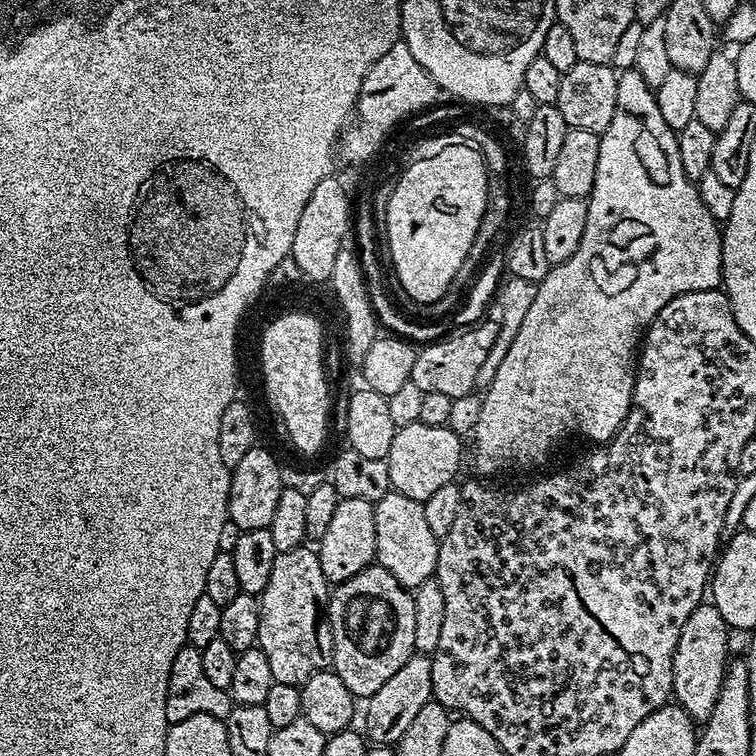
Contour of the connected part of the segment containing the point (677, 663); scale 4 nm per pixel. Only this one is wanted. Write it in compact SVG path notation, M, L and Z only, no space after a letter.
M701 602L694 614L686 618L686 626L682 626L672 663L672 696L675 703L684 708L689 718L695 722L708 720L714 710L714 704L718 702L722 678L730 663L728 635L728 623L710 602Z

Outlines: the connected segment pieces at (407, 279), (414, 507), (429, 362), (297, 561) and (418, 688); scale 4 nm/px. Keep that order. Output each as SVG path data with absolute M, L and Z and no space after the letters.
M448 148L441 152L436 161L425 160L424 163L416 164L411 172L399 173L389 209L386 210L384 228L388 232L386 239L390 262L396 271L394 278L405 288L406 294L418 303L433 304L442 298L454 274L466 261L486 210L487 184L490 179L486 169L486 161L477 160L475 152L469 152L467 148Z
M390 491L374 505L374 534L376 535L376 559L375 563L381 568L385 568L398 578L398 582L403 588L415 590L422 586L422 582L433 579L436 575L436 563L438 562L438 550L440 540L436 538L433 531L429 529L425 519L423 503L414 498L406 498L406 494L398 491Z
M481 319L471 326L461 327L449 336L444 336L441 340L425 343L417 351L414 358L414 368L412 381L418 390L429 392L430 394L446 394L446 398L451 400L462 398L463 395L470 395L476 388L475 378L478 370L482 367L482 362L494 346L494 340L498 337L499 326L495 319Z
M301 546L277 552L270 580L258 596L257 645L270 662L270 674L278 683L301 685L315 672L323 672L332 663L332 631L328 625L326 605L330 585L322 574L322 562L315 551Z
M414 654L406 662L402 662L402 666L396 671L387 682L372 696L367 697L365 706L362 708L362 716L364 712L364 728L367 739L376 746L395 746L402 738L402 734L406 734L406 730L410 727L415 716L422 711L422 706L426 706L426 702L430 702L434 697L432 695L432 658L428 654Z

